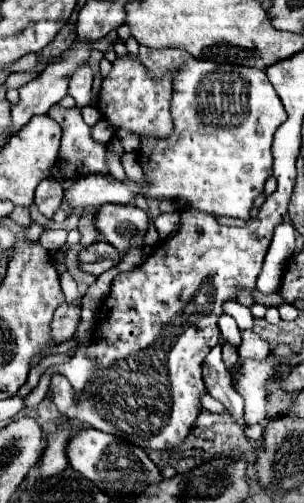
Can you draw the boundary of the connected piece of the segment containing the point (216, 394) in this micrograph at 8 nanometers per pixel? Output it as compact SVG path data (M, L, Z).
M221 343L206 355L202 363L202 379L206 383L206 391L230 411L234 423L244 427L244 399L232 391L232 375L224 364Z

